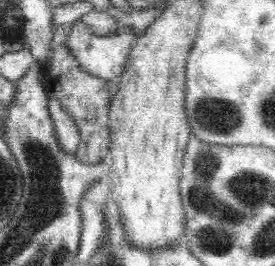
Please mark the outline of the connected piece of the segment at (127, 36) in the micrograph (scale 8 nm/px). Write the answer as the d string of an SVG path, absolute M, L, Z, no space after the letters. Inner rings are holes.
M75 21L67 28L65 44L81 69L105 80L118 80L137 38L132 30L126 27L109 36L83 36L81 22Z

